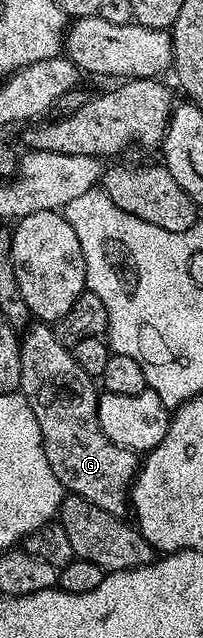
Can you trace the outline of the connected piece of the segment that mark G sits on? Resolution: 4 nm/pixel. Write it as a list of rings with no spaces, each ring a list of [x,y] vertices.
[[[30,323],[24,329],[20,341],[23,362],[20,393],[27,398],[35,414],[35,422],[39,422],[39,430],[43,434],[43,450],[47,454],[47,462],[51,462],[51,474],[59,478],[66,493],[87,498],[87,502],[99,506],[99,510],[107,510],[113,516],[124,517],[131,508],[131,489],[137,476],[139,456],[123,446],[115,446],[115,442],[111,442],[107,434],[103,434],[97,421],[99,388],[94,377],[88,376],[83,366],[75,362],[72,351],[59,342],[56,331],[48,323]]]

